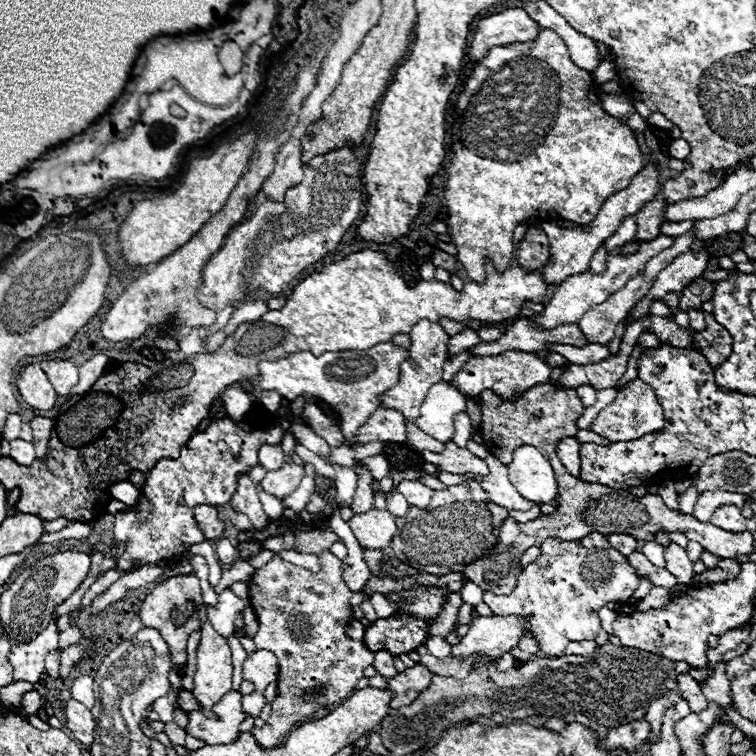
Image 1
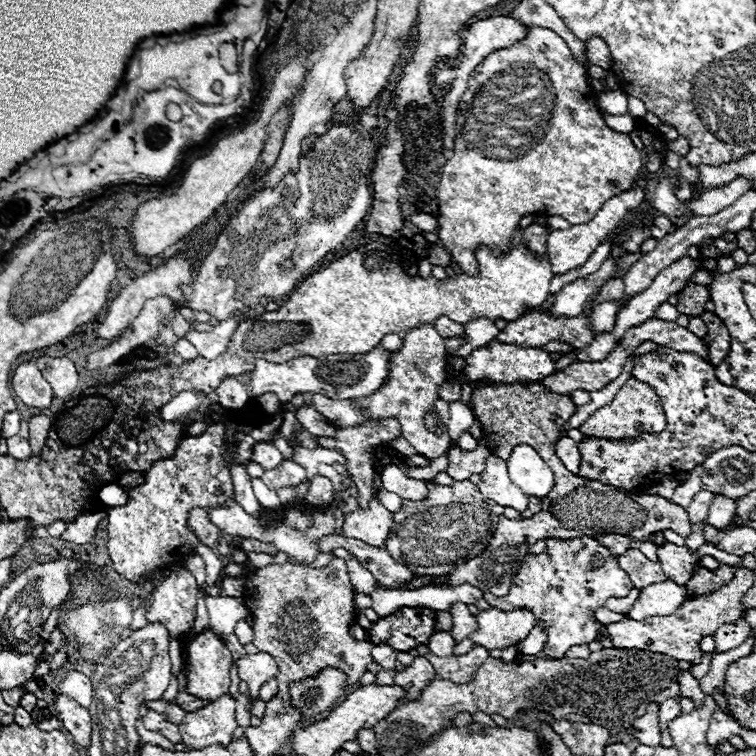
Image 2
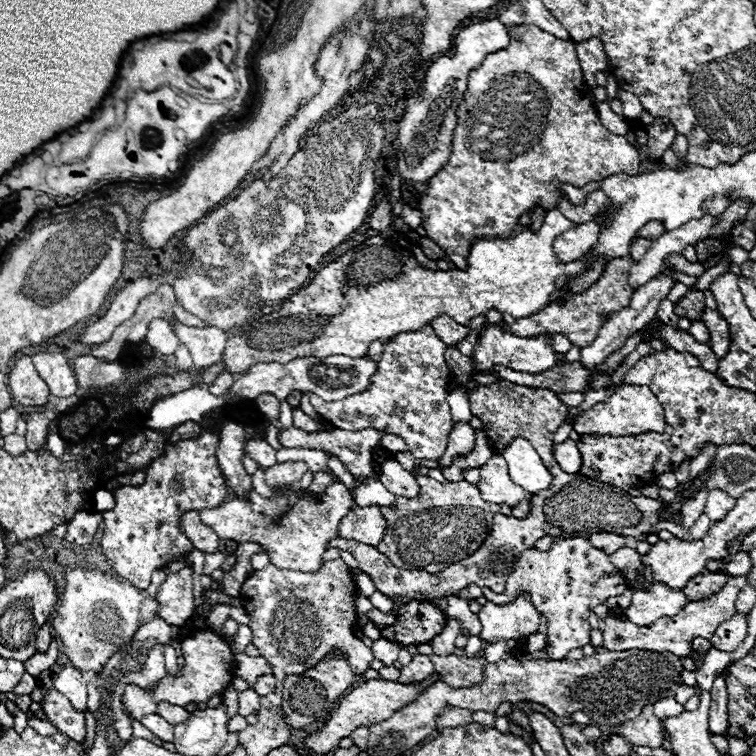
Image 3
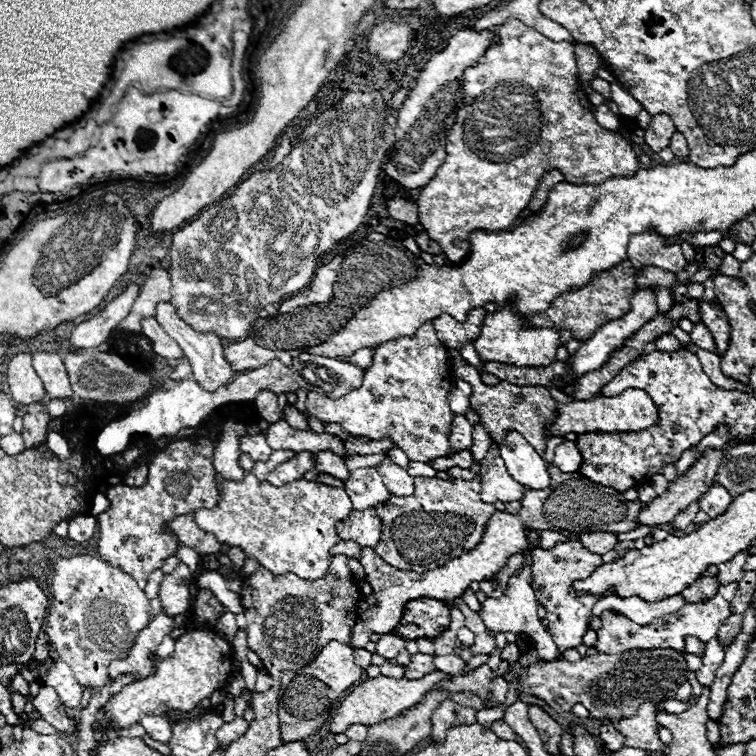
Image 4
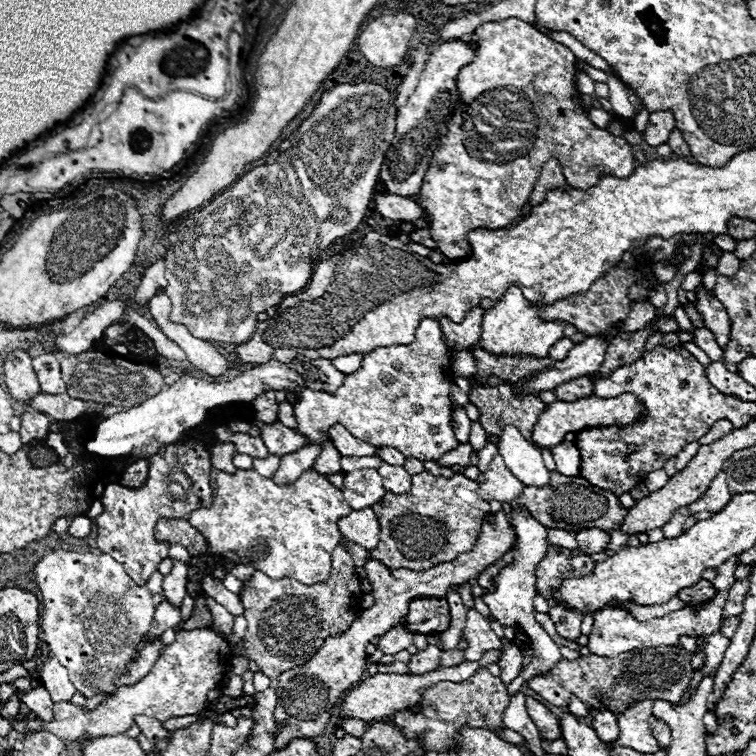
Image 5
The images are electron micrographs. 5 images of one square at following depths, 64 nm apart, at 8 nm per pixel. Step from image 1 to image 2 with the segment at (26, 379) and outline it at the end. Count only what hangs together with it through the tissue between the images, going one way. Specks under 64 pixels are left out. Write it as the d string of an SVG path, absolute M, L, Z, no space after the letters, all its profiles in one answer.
M22 362L14 370L12 388L14 388L16 396L26 406L32 406L32 408L48 408L54 398L52 386L46 382L46 378L38 370L36 362Z

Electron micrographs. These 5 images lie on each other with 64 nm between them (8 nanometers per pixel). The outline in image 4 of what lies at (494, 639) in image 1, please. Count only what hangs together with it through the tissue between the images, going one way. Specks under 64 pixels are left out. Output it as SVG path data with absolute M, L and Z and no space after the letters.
M526 566L522 570L520 576L512 578L506 592L504 592L504 598L496 600L496 598L486 598L486 602L482 602L482 608L480 608L480 618L484 620L484 626L488 632L492 634L506 634L506 632L512 632L512 634L526 634L534 640L536 648L538 648L538 656L540 660L546 660L546 662L552 662L552 660L558 660L560 654L558 654L558 646L554 644L554 640L550 638L550 634L546 632L546 628L542 626L540 622L540 616L538 616L538 604L536 604L536 596L534 596L534 590L530 586L530 566Z

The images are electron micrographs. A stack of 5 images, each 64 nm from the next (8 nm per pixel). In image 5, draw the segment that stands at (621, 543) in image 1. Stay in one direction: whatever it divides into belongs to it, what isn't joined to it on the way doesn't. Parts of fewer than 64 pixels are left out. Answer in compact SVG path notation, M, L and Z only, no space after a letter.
M582 530L576 534L576 542L582 552L598 554L598 552L606 550L606 546L610 542L610 534L602 532L602 530Z

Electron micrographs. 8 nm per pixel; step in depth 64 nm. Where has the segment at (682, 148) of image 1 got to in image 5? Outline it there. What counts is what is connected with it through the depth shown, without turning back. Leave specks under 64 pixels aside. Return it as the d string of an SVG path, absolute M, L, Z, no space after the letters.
M672 130L670 138L668 138L668 146L672 148L672 152L676 156L690 156L690 148L688 148L686 140L682 138L682 132L680 130Z

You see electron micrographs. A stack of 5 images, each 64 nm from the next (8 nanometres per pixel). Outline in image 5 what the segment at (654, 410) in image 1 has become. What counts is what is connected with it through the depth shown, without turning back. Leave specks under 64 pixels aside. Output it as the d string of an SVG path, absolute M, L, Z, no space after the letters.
M620 394L618 398L582 398L576 402L554 402L550 404L538 418L538 424L534 426L532 438L540 448L554 448L558 442L564 440L564 434L568 432L580 432L586 428L600 428L600 426L632 426L640 416L644 416L646 408L644 402L636 398L636 394Z

